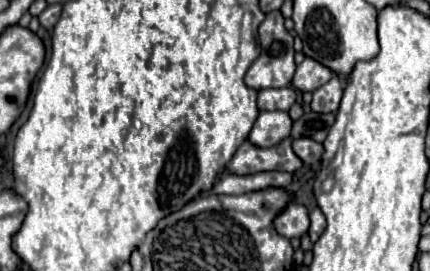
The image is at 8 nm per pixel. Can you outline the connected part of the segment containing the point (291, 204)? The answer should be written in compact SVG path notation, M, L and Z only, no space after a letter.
M289 200L283 212L275 216L273 226L285 238L293 238L293 236L301 238L303 234L307 234L307 228L309 228L309 212L303 204Z

